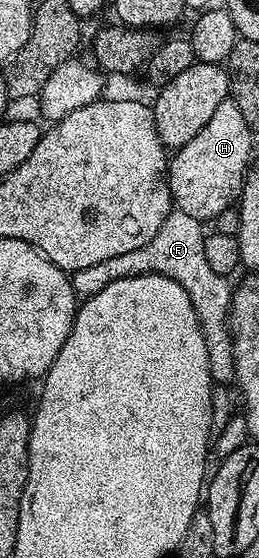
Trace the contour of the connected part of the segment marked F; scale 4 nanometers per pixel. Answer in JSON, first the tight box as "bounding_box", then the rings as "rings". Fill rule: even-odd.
{"bounding_box":[72,211,235,385],"rings":[[[171,211],[163,218],[163,226],[155,233],[155,238],[147,242],[147,246],[139,246],[139,250],[131,250],[128,254],[118,254],[116,258],[107,258],[107,262],[95,262],[95,266],[87,266],[83,270],[72,273],[73,290],[78,297],[94,296],[103,290],[103,286],[111,286],[111,282],[119,282],[119,278],[131,278],[143,274],[159,274],[179,282],[183,290],[191,298],[195,306],[195,314],[199,318],[199,326],[203,330],[203,338],[207,342],[207,358],[214,385],[232,385],[235,380],[235,358],[233,357],[233,333],[229,331],[229,307],[233,301],[234,285],[230,277],[215,274],[207,263],[203,251],[203,242],[207,232],[202,221],[191,218],[191,214]]]}

